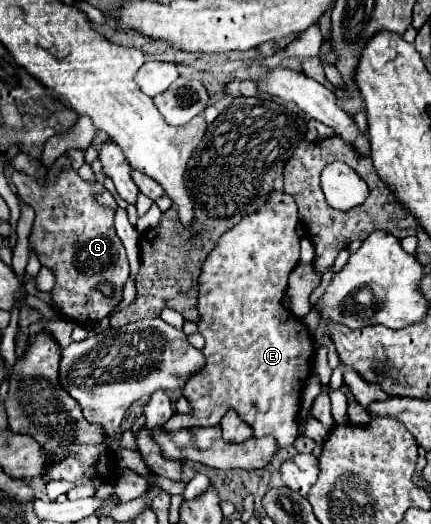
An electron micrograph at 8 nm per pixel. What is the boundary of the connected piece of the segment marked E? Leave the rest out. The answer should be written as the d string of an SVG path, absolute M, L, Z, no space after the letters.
M272 191L272 199L268 199L262 211L248 215L218 239L200 275L198 311L202 319L198 323L198 331L206 339L206 345L202 349L206 367L200 375L196 375L196 379L188 381L182 391L182 395L188 397L192 405L192 413L174 415L162 427L164 431L174 433L192 425L218 425L224 413L228 409L234 409L242 417L242 421L246 421L254 429L254 437L272 435L276 437L280 449L294 445L298 437L296 399L300 399L300 391L312 371L314 361L312 335L302 325L302 321L282 305L284 291L288 289L288 275L296 267L300 257L300 237L296 235L296 225L298 211L294 199L284 191Z

